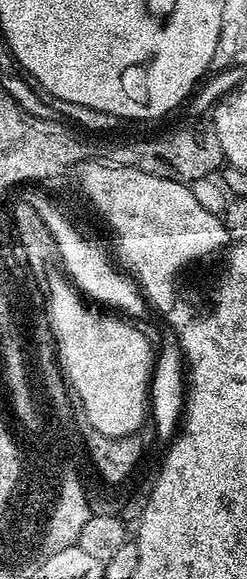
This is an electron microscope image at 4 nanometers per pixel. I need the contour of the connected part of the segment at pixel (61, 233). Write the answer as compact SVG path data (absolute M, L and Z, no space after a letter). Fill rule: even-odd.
M48 207L40 211L46 229L52 234L59 255L59 264L63 274L67 275L72 286L84 296L85 300L111 309L132 321L144 319L150 312L150 304L144 298L135 278L123 270L115 271L108 255L92 239L87 239L78 228L72 224L72 219L60 207ZM113 307L113 308L112 308ZM121 311L121 312L120 312ZM129 315L129 316L128 316Z

